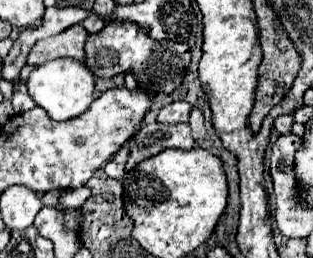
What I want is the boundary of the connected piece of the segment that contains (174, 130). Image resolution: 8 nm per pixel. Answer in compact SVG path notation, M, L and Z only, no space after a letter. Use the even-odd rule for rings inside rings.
M148 122L142 124L134 138L128 142L130 156L126 162L126 174L132 172L140 162L168 150L168 148L194 148L194 140L190 136L190 124L160 124Z

